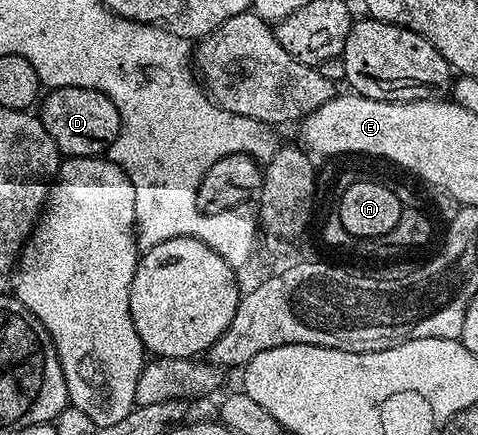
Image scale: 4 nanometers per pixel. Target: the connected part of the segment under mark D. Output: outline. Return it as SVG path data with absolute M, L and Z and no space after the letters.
M52 88L41 97L40 119L63 157L102 156L120 134L120 114L104 94L91 88Z

